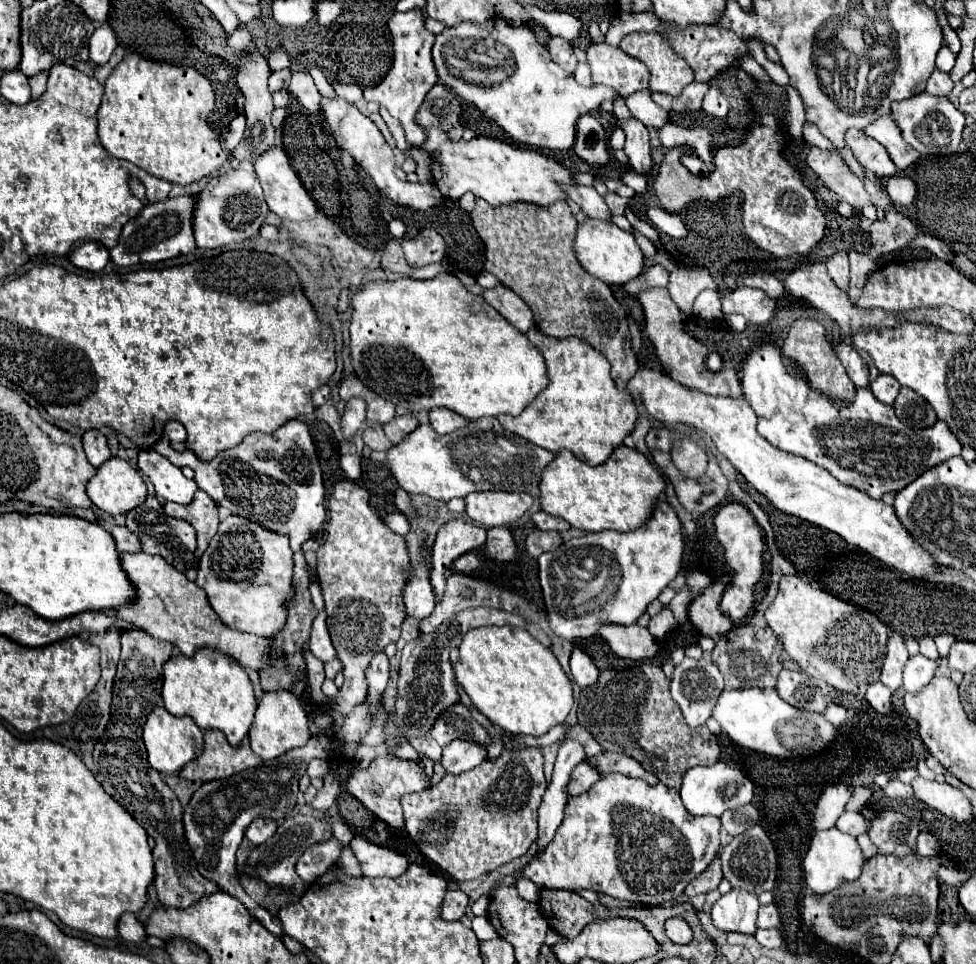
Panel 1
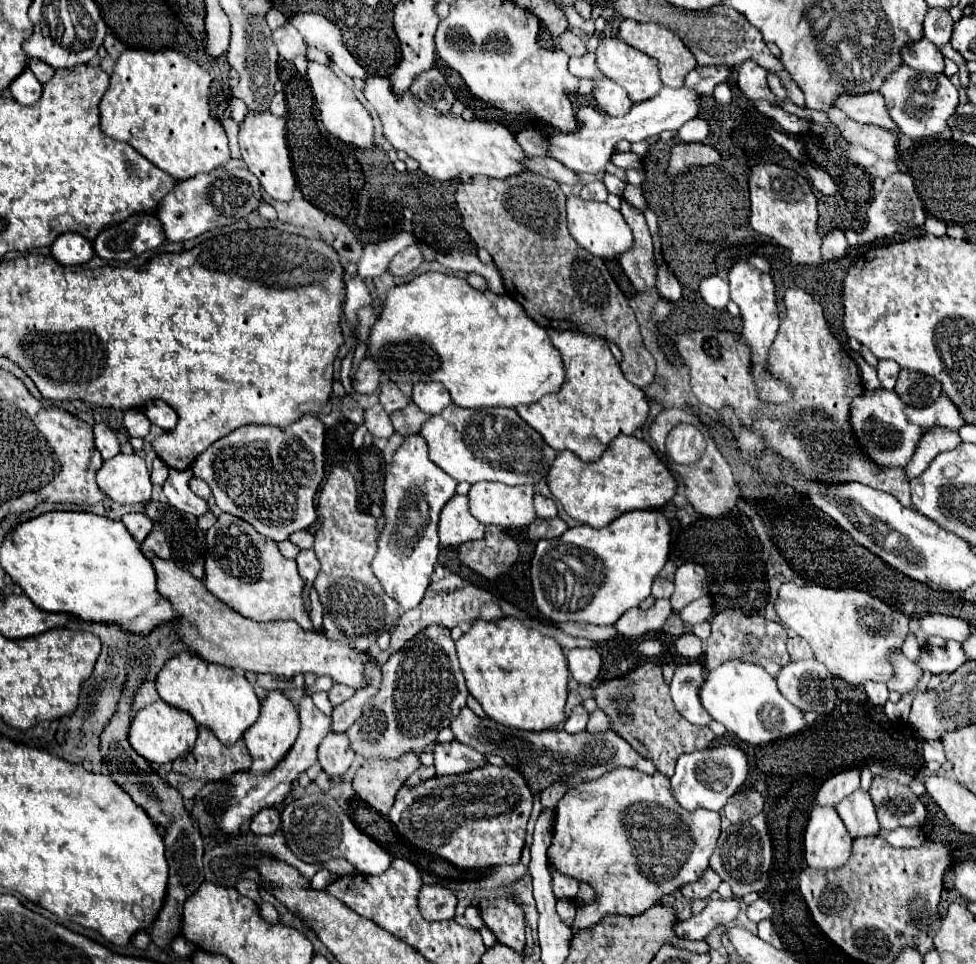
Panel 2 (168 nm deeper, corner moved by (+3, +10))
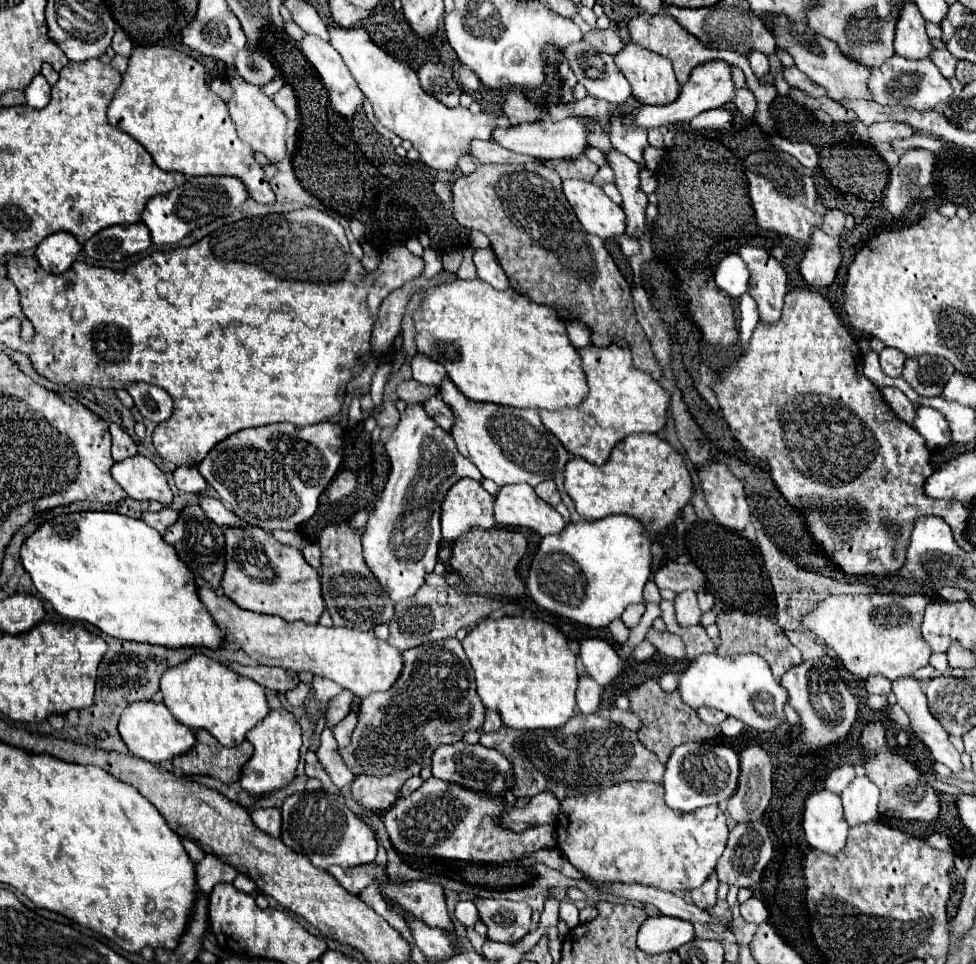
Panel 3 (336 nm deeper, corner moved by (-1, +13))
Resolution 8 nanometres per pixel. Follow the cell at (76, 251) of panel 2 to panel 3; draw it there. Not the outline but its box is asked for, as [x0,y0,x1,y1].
[37,232,83,274]

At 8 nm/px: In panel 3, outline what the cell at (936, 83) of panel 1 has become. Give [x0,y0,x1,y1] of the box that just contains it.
[895,2,935,60]

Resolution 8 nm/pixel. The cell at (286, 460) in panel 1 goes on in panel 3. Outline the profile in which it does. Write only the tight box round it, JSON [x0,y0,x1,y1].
[199,422,343,532]

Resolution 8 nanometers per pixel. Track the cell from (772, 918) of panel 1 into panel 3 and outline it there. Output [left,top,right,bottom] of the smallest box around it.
[741,898,769,924]

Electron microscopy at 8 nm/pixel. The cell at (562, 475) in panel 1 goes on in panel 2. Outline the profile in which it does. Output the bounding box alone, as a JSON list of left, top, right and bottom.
[547,435,677,529]

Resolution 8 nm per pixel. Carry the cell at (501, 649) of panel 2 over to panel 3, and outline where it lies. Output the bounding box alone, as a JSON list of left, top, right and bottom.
[463,616,577,730]

